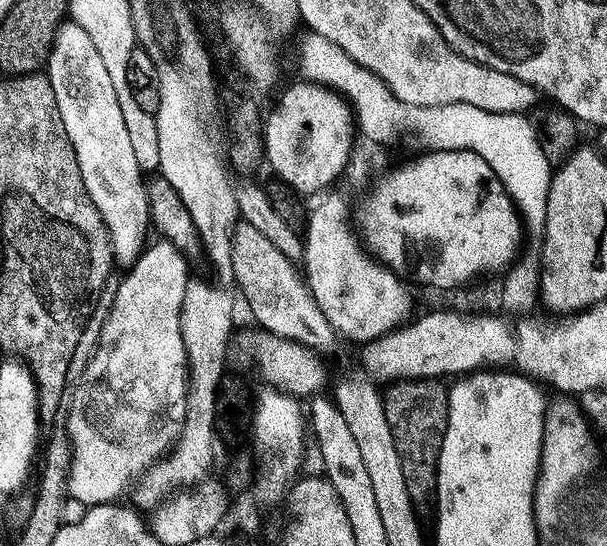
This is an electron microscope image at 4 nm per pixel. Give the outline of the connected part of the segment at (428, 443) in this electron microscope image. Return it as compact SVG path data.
M400 378L388 383L382 393L383 405L385 406L385 418L391 427L393 442L397 446L397 458L401 458L401 474L405 474L405 486L411 496L412 504L422 506L430 505L435 495L435 479L437 478L437 466L439 465L439 455L441 446L445 438L447 429L447 419L449 418L449 391L448 385L439 378Z

